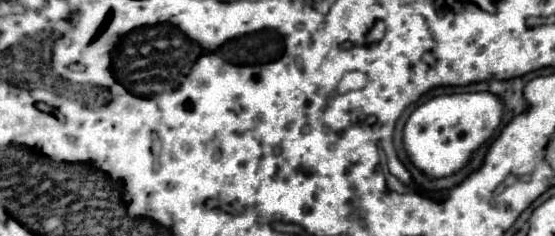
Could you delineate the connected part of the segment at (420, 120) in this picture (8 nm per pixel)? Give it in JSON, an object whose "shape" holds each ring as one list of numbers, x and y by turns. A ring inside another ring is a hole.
{"shape":[[492,92,442,94,420,104,404,126,404,148,410,162,430,180,446,178,462,170,470,156,492,138,502,122,504,104]]}

